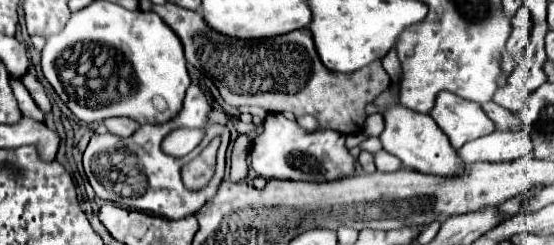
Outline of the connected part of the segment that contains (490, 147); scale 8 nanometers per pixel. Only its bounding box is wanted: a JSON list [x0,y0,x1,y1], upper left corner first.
[457,131,531,163]

